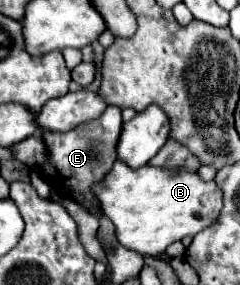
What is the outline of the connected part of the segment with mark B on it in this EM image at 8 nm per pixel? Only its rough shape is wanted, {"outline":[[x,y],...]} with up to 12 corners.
{"outline":[[115,162],[95,196],[143,256],[209,228],[221,188]]}

